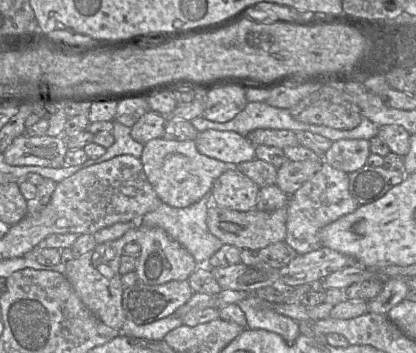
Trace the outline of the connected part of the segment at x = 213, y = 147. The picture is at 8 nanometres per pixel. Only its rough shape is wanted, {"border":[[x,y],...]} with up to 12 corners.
{"border":[[208,129],[194,141],[201,154],[238,165],[255,145],[234,131]]}

